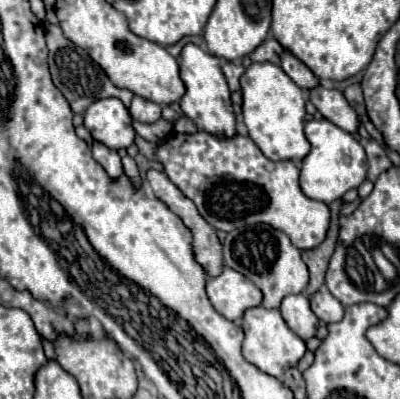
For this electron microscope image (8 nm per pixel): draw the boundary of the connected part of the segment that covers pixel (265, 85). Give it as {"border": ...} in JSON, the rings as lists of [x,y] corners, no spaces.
{"border":[[[263,62],[251,64],[241,76],[241,92],[243,92],[243,122],[247,126],[249,138],[257,142],[257,148],[273,162],[277,160],[293,160],[301,162],[311,146],[305,138],[305,98],[303,90],[281,70],[281,66]]]}

